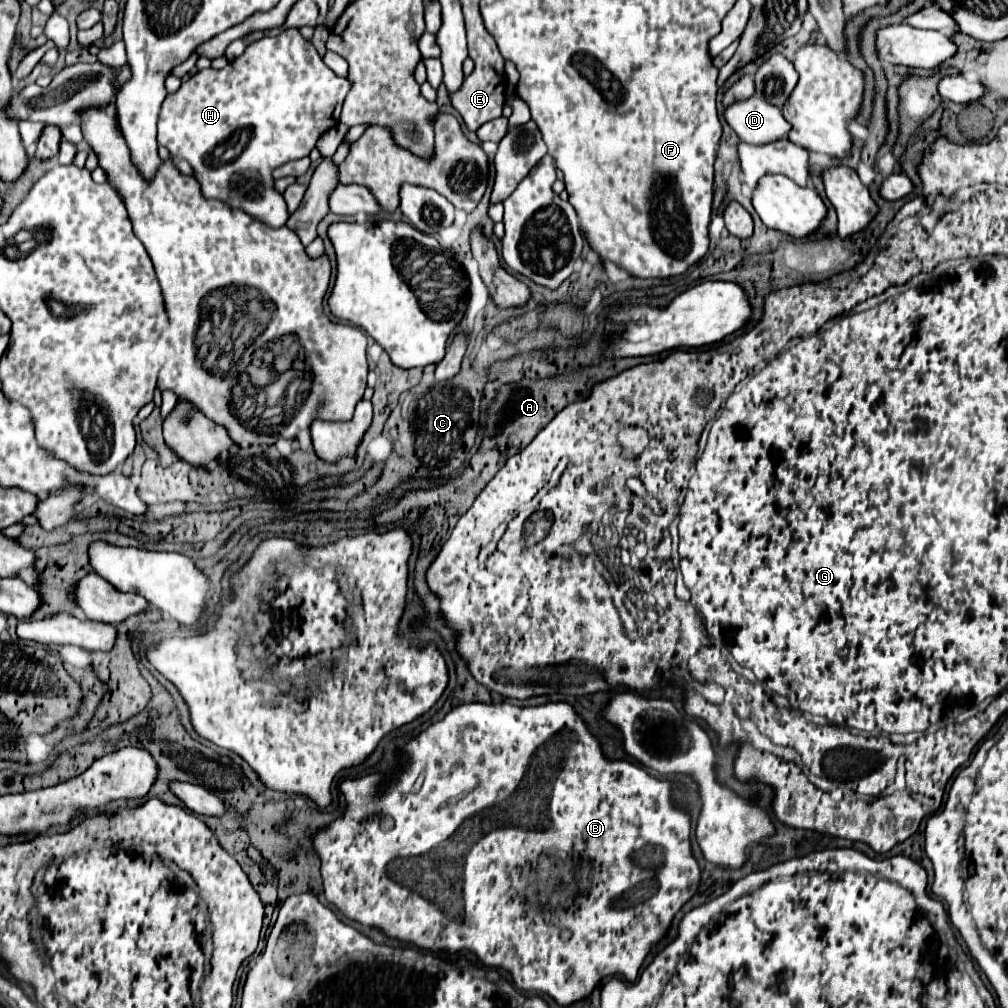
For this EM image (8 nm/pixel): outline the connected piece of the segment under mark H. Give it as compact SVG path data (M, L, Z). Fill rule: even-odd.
M287 29L287 33L279 37L265 37L251 43L245 53L225 69L201 69L181 83L179 91L167 95L163 101L157 129L161 145L165 145L173 157L187 159L193 165L205 197L215 197L239 207L271 227L283 227L287 207L283 205L283 197L273 189L271 171L289 161L307 157L319 137L337 127L337 109L341 109L347 91L349 81L337 77L323 63L313 43L303 39L297 29Z

